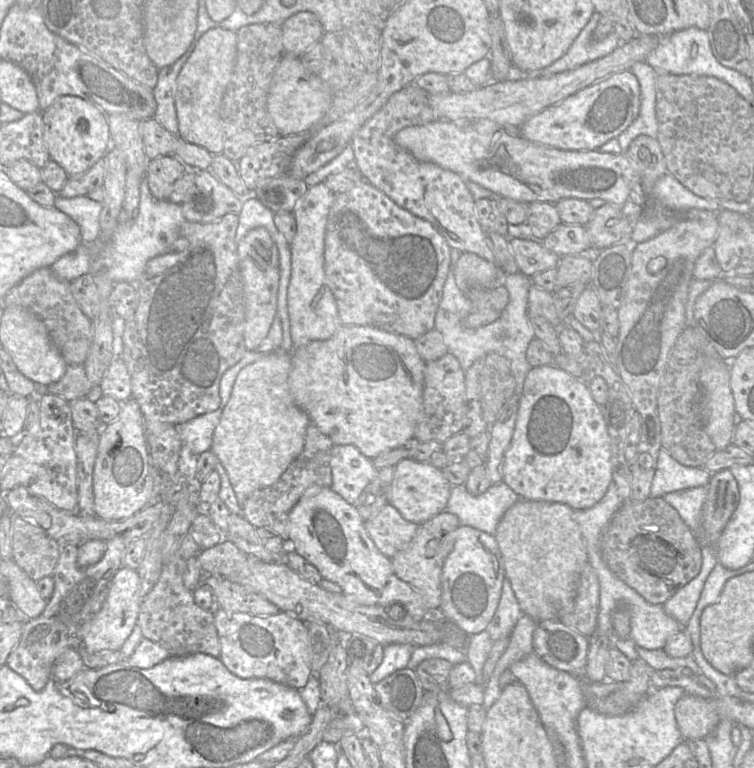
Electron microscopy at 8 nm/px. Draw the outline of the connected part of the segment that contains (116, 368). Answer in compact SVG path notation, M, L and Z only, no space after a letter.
M115 356L99 384L101 395L123 402L132 397L131 376L122 356Z

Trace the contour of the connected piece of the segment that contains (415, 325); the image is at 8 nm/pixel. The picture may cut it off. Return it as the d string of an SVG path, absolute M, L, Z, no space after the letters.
M362 179L350 190L336 194L326 225L324 271L327 278L327 284L336 301L339 318L344 326L370 326L384 331L400 334L413 340L433 330L435 315L442 298L443 286L450 271L450 264L451 248L439 231L429 221L422 219L407 209L397 205L391 198L371 185L365 179Z

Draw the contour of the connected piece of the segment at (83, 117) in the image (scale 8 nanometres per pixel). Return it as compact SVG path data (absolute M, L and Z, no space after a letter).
M74 95L58 97L42 111L43 137L50 159L57 162L69 176L81 175L102 159L111 145L107 115L93 103Z

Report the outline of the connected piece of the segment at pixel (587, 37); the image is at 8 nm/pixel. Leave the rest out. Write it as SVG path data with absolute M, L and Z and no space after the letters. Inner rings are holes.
M594 12L588 23L582 29L569 50L560 59L547 66L531 72L522 72L516 69L513 64L510 69L509 79L539 78L551 76L560 72L574 69L580 65L600 59L620 46L620 39L612 31L602 40L595 40L593 32L601 14Z

